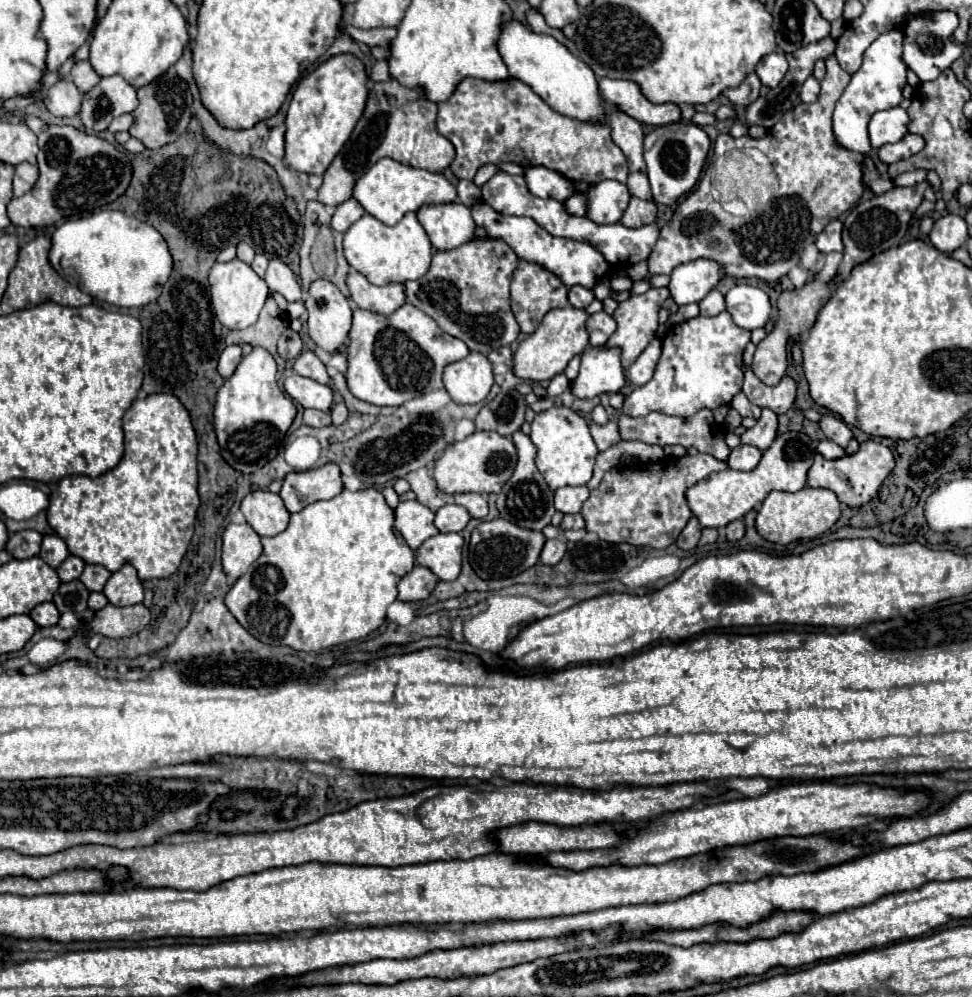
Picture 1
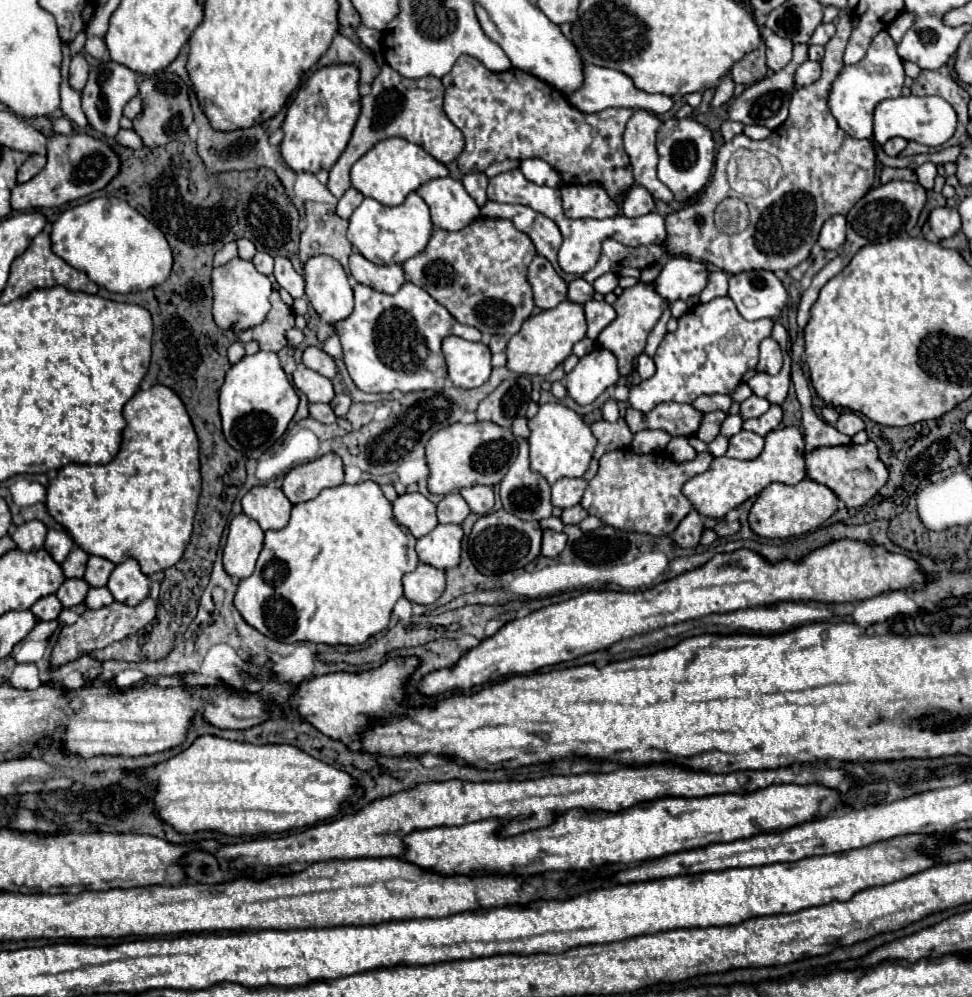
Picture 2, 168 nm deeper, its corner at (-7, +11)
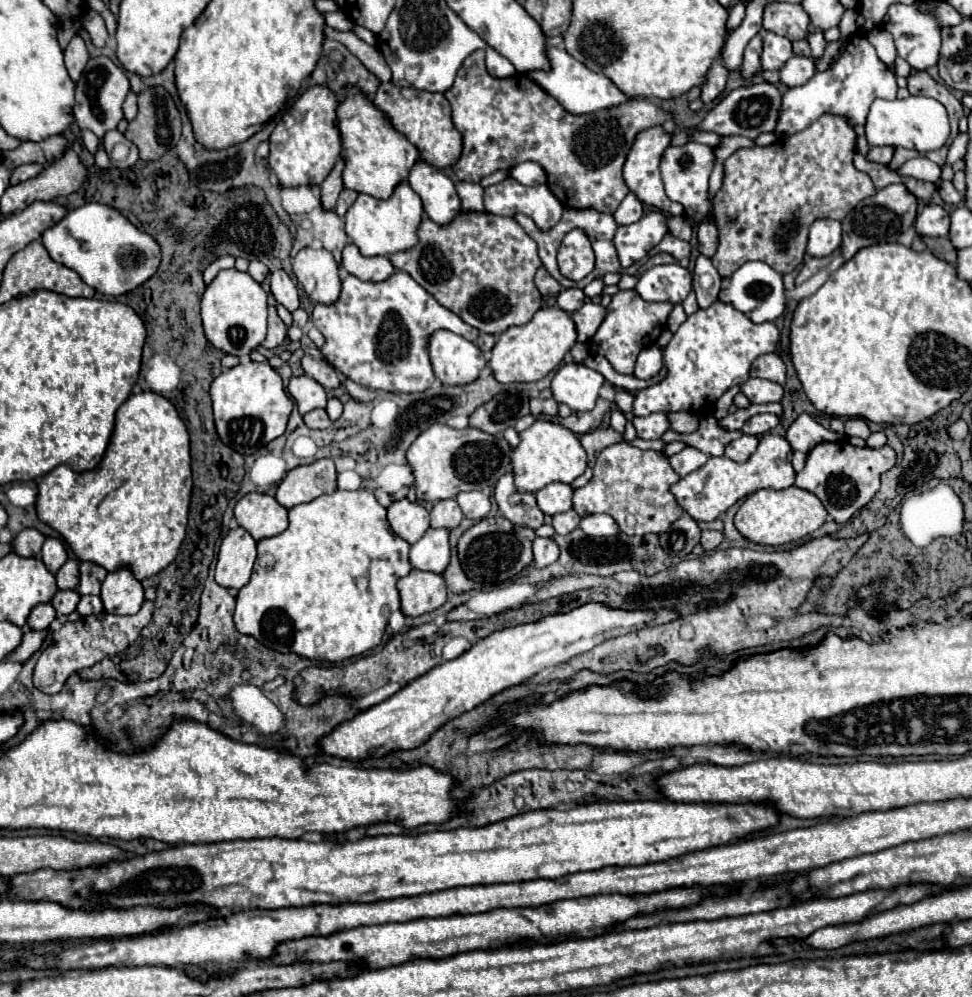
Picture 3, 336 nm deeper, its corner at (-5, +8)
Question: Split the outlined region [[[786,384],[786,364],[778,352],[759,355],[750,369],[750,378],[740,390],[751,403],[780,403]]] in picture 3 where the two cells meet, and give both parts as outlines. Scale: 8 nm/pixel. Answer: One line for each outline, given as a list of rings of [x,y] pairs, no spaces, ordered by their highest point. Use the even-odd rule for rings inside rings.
[[[777,351],[764,353],[753,361],[750,378],[767,379],[784,386],[786,384],[786,364]]]
[[[749,378],[740,390],[751,403],[780,403],[784,396],[784,386],[767,379]]]

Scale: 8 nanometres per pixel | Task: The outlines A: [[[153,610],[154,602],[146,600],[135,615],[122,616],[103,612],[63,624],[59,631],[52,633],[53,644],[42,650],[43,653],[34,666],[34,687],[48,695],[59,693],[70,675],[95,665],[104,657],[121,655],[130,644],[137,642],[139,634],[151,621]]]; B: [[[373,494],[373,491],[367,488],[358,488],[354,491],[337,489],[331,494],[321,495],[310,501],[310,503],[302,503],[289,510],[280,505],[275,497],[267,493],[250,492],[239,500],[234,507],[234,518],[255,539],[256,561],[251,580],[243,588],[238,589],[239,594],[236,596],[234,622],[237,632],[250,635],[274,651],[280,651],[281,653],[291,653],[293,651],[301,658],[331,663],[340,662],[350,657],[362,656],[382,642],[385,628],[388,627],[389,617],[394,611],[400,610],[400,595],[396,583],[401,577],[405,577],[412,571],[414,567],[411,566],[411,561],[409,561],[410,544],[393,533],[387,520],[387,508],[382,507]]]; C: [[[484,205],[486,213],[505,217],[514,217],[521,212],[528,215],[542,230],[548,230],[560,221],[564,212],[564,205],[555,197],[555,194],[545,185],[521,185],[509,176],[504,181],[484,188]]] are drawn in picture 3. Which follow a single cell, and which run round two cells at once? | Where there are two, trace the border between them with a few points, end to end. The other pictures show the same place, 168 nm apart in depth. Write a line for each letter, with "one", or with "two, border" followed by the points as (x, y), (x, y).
A: one
B: two, border (288, 510), (288, 525), (281, 532), (273, 536), (261, 538), (256, 542)
C: one

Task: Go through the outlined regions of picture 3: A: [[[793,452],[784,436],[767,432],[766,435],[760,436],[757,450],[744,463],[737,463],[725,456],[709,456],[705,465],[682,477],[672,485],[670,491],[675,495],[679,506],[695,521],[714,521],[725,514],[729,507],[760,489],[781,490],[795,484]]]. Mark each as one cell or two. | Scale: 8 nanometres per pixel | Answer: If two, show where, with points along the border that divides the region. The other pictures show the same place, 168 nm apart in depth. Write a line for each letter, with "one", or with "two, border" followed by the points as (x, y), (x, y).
A: one

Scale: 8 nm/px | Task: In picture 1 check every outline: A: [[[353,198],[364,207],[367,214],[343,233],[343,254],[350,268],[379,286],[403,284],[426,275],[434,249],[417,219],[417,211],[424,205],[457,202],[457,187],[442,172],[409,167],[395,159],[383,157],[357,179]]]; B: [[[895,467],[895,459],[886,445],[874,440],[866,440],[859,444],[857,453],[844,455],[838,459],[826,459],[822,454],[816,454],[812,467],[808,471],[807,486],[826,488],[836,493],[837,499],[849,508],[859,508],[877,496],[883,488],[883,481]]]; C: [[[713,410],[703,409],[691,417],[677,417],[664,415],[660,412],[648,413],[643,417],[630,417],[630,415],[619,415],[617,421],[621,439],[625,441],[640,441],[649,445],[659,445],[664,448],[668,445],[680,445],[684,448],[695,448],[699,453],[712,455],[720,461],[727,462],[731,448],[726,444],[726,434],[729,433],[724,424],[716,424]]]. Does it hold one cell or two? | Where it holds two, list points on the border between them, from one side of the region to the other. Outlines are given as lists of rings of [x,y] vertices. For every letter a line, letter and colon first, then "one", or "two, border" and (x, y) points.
A: two, border (416, 212), (407, 212), (391, 226), (375, 216), (367, 214)
B: one
C: one

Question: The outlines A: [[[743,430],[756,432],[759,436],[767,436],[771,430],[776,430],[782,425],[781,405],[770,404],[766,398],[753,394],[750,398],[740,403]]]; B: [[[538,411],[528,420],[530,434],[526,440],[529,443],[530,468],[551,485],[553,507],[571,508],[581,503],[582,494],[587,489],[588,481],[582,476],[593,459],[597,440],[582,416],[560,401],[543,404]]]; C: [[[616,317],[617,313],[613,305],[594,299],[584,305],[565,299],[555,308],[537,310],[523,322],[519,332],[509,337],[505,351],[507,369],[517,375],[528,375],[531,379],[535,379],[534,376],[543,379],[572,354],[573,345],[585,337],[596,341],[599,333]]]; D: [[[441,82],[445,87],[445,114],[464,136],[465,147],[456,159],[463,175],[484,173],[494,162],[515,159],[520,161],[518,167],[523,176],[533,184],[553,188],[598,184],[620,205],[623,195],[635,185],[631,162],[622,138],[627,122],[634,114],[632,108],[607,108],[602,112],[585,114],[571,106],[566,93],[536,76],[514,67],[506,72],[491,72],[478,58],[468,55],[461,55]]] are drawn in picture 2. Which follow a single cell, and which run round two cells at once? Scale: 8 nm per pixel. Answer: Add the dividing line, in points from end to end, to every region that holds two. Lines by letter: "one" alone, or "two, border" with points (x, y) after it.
A: two, border (772, 405), (761, 415), (749, 417), (744, 421)
B: two, border (581, 477), (561, 477), (551, 485)
C: two, border (582, 305), (586, 321), (586, 336)
D: two, border (520, 161), (528, 157), (543, 159), (558, 174), (562, 185)

